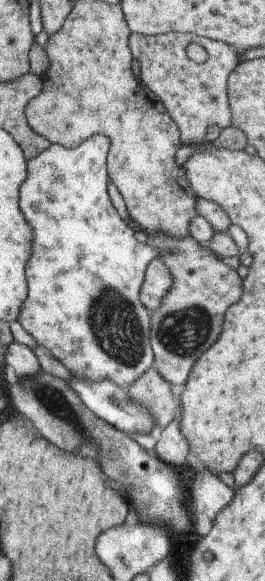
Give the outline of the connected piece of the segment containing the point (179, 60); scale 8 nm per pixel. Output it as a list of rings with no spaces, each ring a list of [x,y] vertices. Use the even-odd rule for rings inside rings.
[[[179,32],[159,35],[133,34],[131,48],[135,52],[135,58],[143,60],[143,66],[147,66],[145,72],[151,72],[141,75],[145,88],[149,88],[163,100],[163,104],[182,129],[182,144],[190,147],[193,144],[201,144],[207,136],[209,126],[213,124],[221,124],[223,128],[232,126],[228,79],[238,64],[244,61],[243,54],[238,52],[237,48],[194,33]],[[191,44],[203,47],[209,58],[203,63],[191,60]]]

